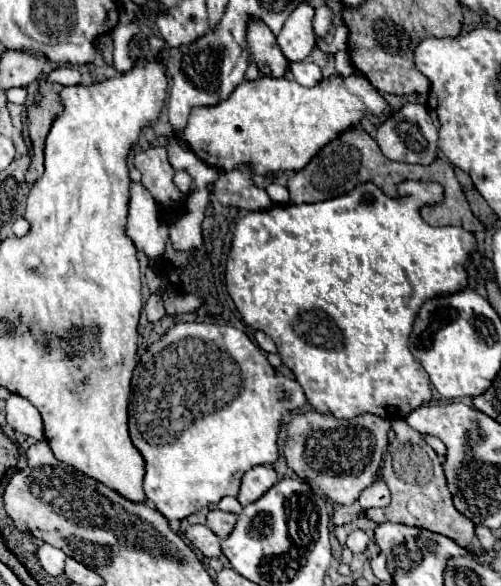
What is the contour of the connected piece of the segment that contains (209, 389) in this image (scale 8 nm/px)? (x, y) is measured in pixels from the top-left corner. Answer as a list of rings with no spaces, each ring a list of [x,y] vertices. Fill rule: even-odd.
[[[206,322],[176,324],[142,354],[132,376],[128,430],[132,444],[146,462],[146,500],[172,522],[188,518],[202,506],[218,504],[222,496],[236,496],[240,478],[246,470],[258,464],[276,462],[280,418],[304,404],[306,396],[298,382],[280,376],[266,360],[266,352],[262,352],[242,330]]]

